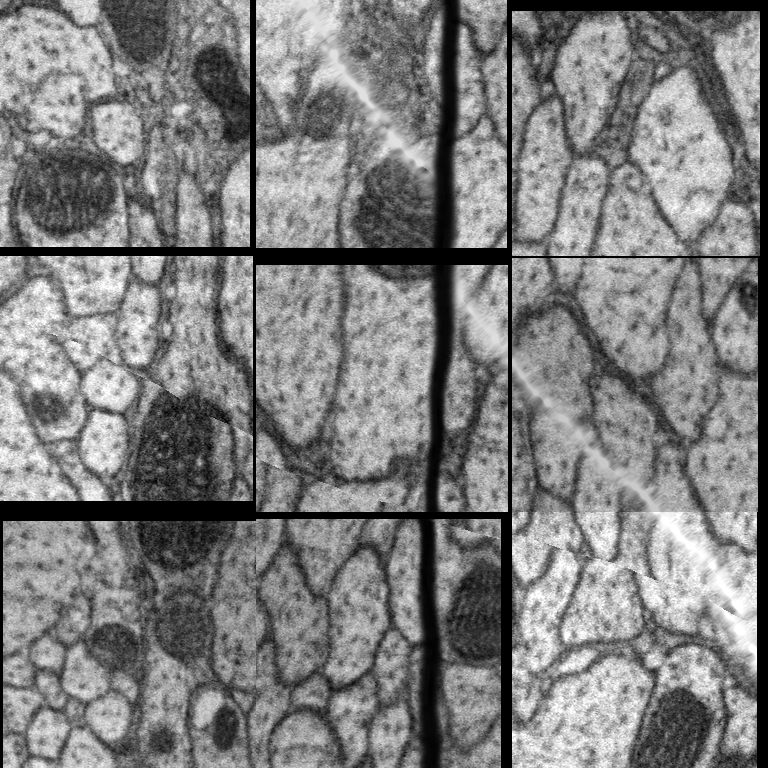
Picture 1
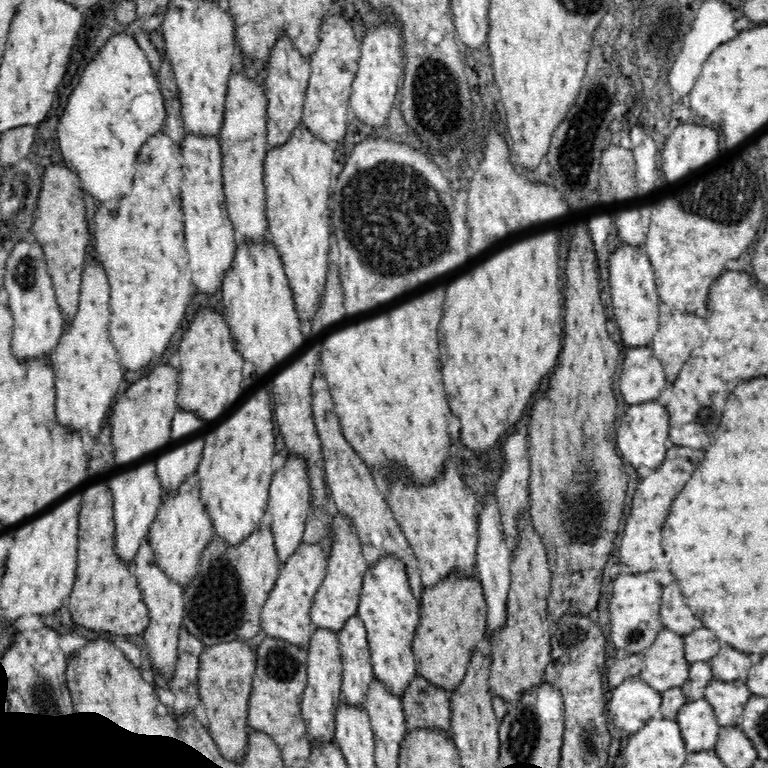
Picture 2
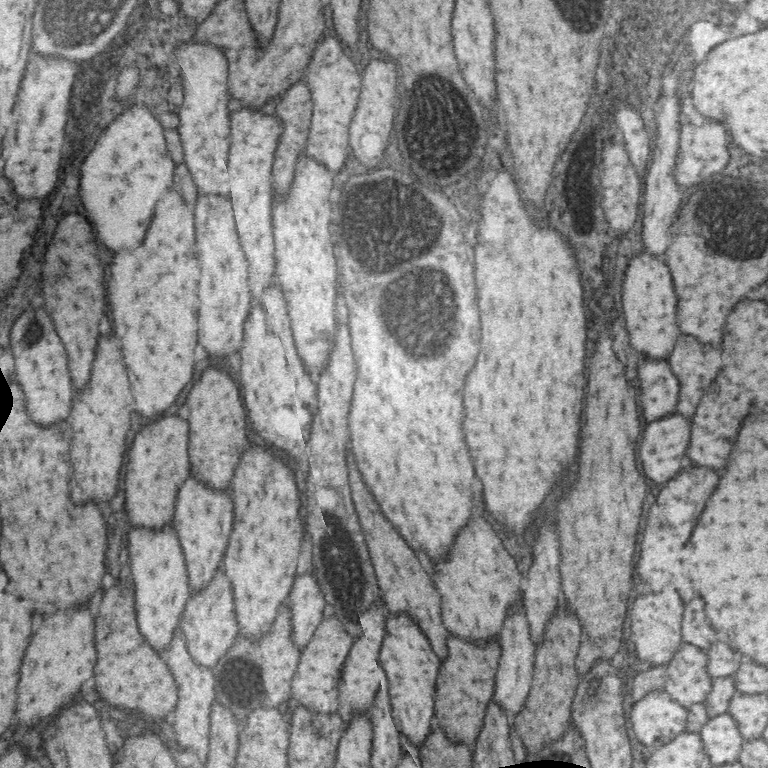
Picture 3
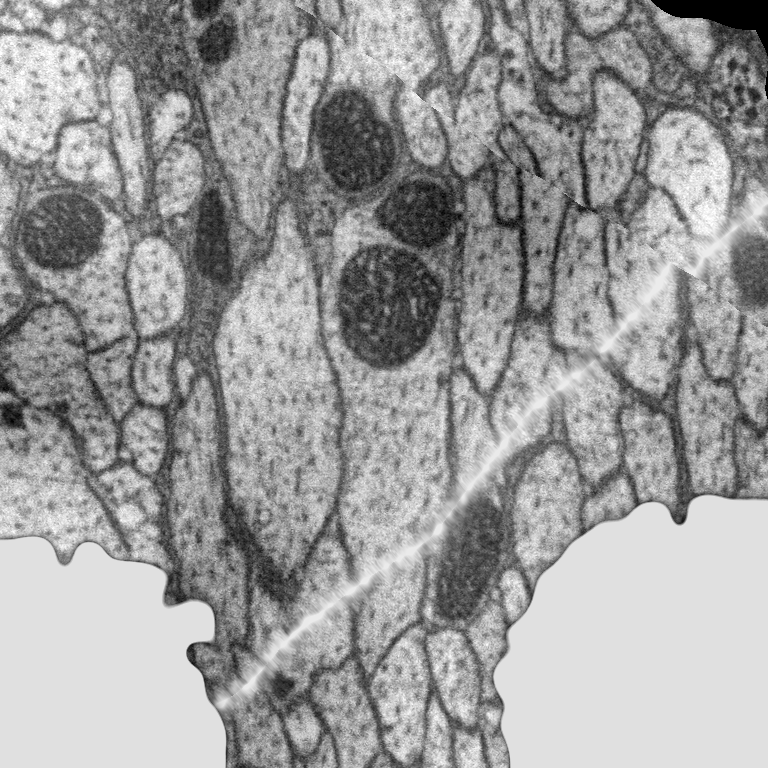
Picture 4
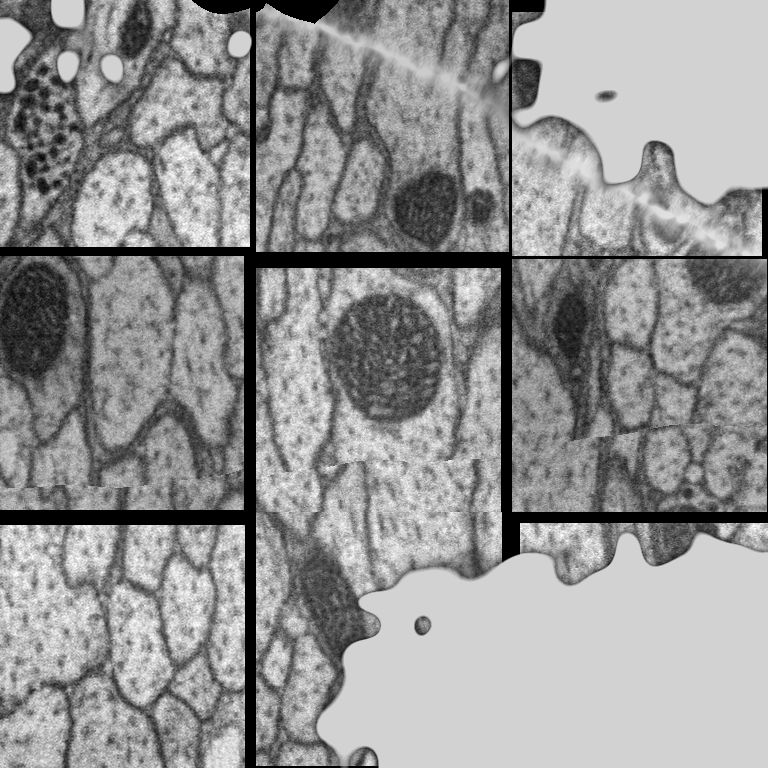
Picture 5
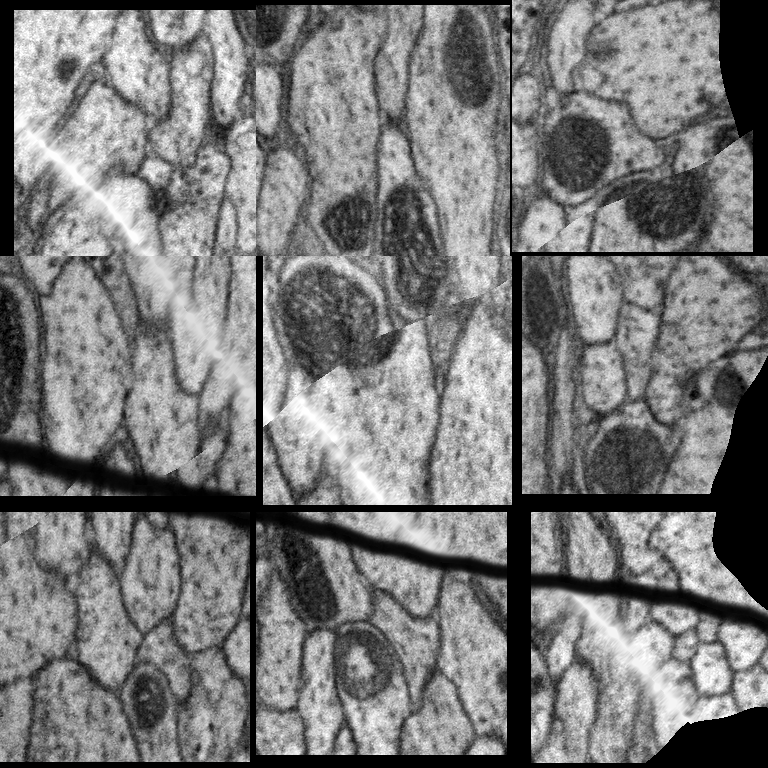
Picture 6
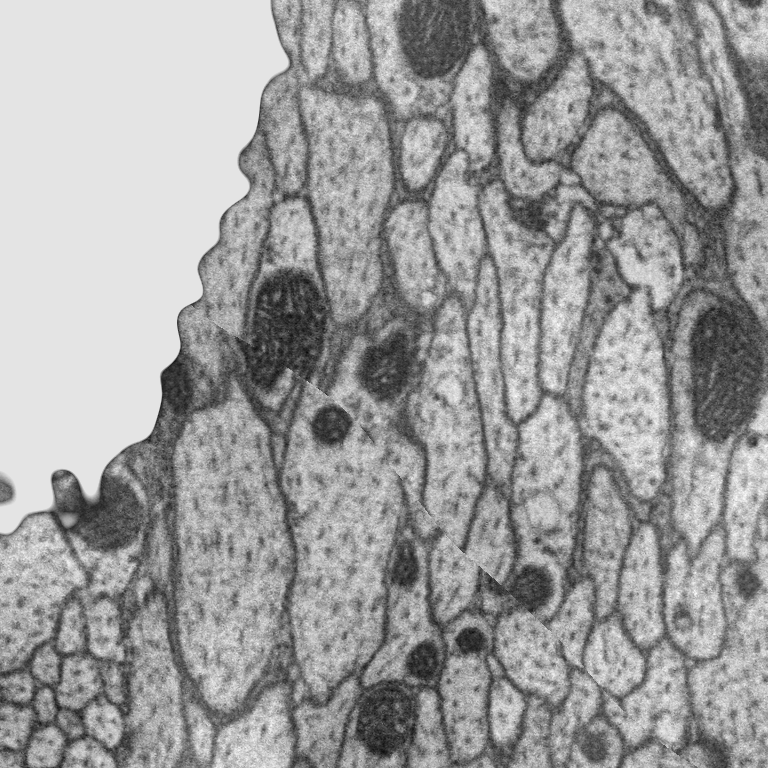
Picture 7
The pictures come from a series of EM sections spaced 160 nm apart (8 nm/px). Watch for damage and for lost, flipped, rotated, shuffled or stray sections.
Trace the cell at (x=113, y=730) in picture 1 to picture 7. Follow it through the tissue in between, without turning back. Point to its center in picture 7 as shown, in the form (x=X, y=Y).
(x=102, y=720)

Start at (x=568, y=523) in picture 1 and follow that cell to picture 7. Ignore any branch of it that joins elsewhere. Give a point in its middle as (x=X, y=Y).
(x=583, y=704)

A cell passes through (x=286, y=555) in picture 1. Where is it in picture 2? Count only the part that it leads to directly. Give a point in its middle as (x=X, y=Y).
(x=453, y=616)

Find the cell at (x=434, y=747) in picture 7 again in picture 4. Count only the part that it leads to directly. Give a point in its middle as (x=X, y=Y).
(x=454, y=673)

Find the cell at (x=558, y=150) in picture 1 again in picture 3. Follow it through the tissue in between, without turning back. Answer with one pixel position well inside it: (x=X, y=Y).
(x=249, y=180)

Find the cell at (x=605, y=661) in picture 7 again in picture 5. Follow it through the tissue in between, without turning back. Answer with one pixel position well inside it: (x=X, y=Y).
(x=187, y=599)

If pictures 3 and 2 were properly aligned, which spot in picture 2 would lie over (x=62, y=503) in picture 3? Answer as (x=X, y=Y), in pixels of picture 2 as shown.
(x=46, y=473)

